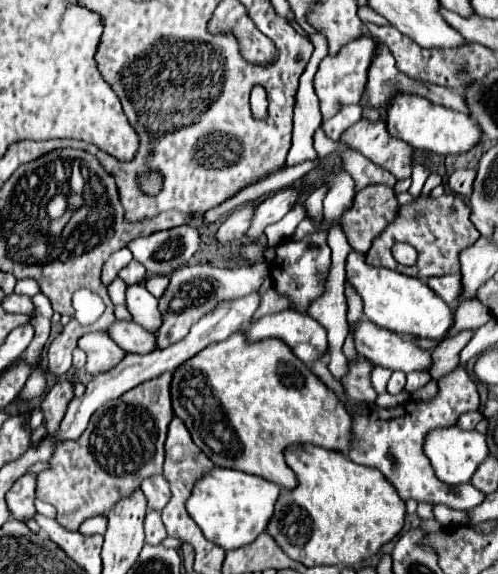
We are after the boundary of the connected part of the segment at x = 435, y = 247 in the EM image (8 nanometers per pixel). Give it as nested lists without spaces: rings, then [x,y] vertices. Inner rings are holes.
[[[445,192],[443,196],[439,198],[417,198],[413,202],[409,202],[407,206],[407,216],[395,216],[393,222],[387,226],[387,228],[393,228],[395,232],[395,242],[409,242],[419,258],[417,258],[417,264],[415,266],[401,266],[393,256],[391,256],[391,246],[393,246],[393,236],[391,232],[381,232],[375,240],[373,240],[373,246],[369,248],[369,252],[365,254],[367,256],[367,262],[369,264],[375,264],[375,266],[387,266],[395,272],[401,272],[401,274],[409,274],[413,278],[419,278],[419,280],[427,280],[431,276],[445,276],[445,274],[459,274],[459,254],[473,246],[479,238],[479,232],[475,230],[475,226],[471,224],[469,220],[469,206],[461,200],[461,196],[457,194],[451,194],[451,192]]]

